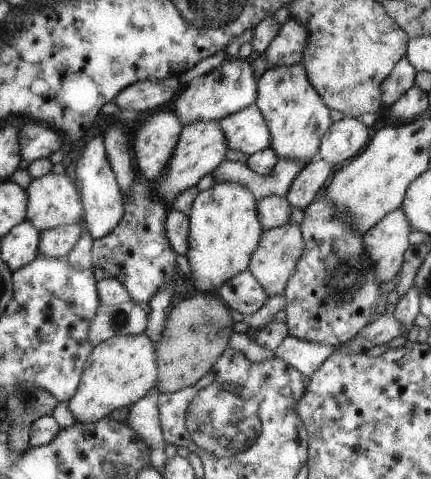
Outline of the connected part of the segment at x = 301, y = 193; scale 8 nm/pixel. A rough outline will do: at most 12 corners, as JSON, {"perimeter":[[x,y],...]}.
{"perimeter":[[326,159],[305,165],[285,196],[305,209],[330,180]]}

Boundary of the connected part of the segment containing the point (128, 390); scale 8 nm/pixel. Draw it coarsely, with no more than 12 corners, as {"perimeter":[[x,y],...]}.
{"perimeter":[[144,332],[93,347],[68,409],[93,423],[158,378]]}

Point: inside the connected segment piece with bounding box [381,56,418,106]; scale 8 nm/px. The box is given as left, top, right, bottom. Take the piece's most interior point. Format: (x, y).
(402, 77)

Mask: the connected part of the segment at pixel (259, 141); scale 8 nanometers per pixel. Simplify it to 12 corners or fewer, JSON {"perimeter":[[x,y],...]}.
{"perimeter":[[256,103],[219,121],[229,149],[246,156],[270,147]]}

